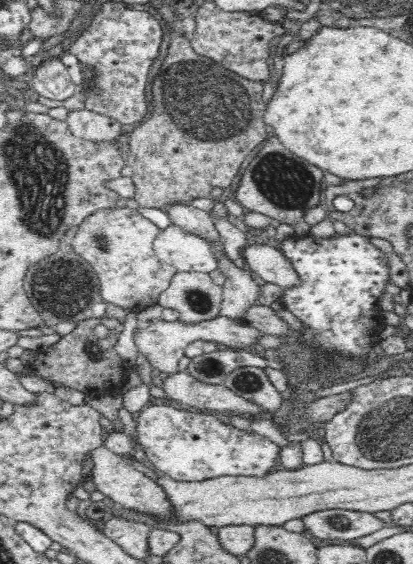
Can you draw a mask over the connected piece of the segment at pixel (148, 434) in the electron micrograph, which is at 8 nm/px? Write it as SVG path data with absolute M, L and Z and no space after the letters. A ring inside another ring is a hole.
M154 403L135 415L137 440L148 458L149 468L156 468L171 479L184 482L200 482L219 476L254 476L265 475L272 470L279 458L281 447L255 431L242 430L226 424L216 416L176 409L168 404Z

